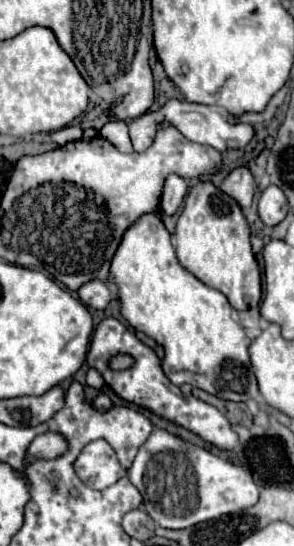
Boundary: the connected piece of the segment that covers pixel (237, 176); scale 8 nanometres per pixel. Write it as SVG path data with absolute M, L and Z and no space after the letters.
M247 168L233 170L219 188L225 194L229 194L241 206L241 210L247 210L251 206L251 202L253 202L255 182L253 182L253 176L251 176L251 172Z

